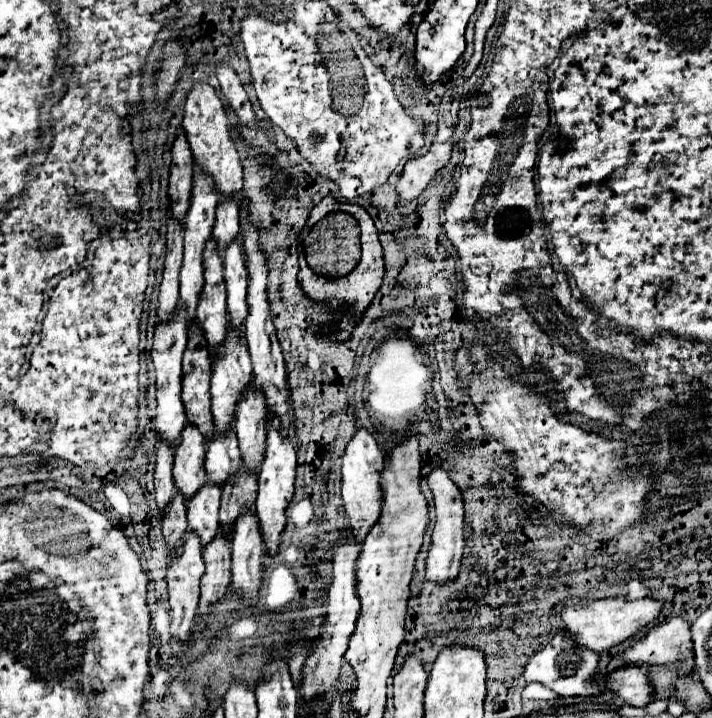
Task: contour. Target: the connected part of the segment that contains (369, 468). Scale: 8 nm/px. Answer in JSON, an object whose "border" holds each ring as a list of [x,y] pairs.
{"border":[[[357,427],[355,435],[349,439],[345,455],[343,455],[343,503],[345,503],[345,511],[347,517],[351,521],[351,529],[357,535],[359,541],[365,539],[367,531],[373,527],[373,523],[379,517],[381,511],[381,489],[379,489],[379,471],[383,469],[383,461],[385,455],[379,449],[375,437],[365,429],[365,427]]]}

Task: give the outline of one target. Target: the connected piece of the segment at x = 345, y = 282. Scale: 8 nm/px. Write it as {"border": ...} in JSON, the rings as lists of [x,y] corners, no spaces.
{"border":[[[327,195],[321,203],[317,203],[313,209],[311,209],[311,215],[307,219],[307,227],[315,225],[315,221],[319,221],[319,217],[323,217],[323,213],[331,213],[331,209],[343,209],[345,213],[351,213],[357,221],[359,221],[359,227],[363,229],[363,253],[361,253],[361,259],[359,259],[359,265],[347,273],[347,277],[319,277],[317,273],[313,273],[313,269],[307,265],[307,259],[305,255],[301,253],[301,259],[299,259],[299,283],[303,287],[303,291],[315,299],[315,301],[327,301],[331,305],[333,311],[353,311],[355,315],[339,315],[339,327],[341,327],[341,335],[337,337],[339,341],[347,339],[349,337],[349,331],[351,327],[359,321],[361,313],[369,307],[369,303],[373,301],[377,289],[381,287],[381,279],[383,279],[383,249],[381,249],[381,243],[379,243],[379,237],[377,237],[377,229],[375,229],[375,223],[371,219],[371,215],[361,207],[361,205],[351,205],[351,203],[339,203],[335,201],[331,195]]]}

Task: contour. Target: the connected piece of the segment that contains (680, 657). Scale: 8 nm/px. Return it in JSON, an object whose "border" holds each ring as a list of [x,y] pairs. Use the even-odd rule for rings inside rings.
{"border":[[[669,617],[665,623],[653,625],[645,637],[637,639],[631,649],[625,649],[617,657],[635,665],[651,663],[691,671],[695,667],[695,655],[689,623],[683,617]]]}

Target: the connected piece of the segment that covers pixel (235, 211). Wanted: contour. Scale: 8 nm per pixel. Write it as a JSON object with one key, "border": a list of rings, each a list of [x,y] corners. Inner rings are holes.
{"border":[[[219,199],[219,209],[215,211],[215,229],[213,235],[217,237],[217,247],[223,251],[239,233],[239,205],[237,199]]]}

